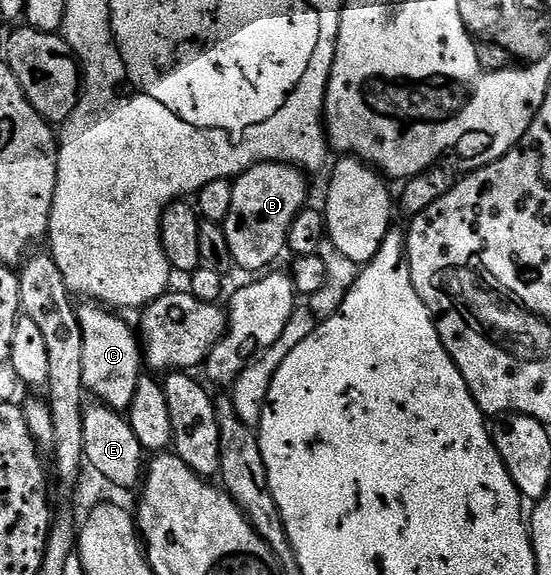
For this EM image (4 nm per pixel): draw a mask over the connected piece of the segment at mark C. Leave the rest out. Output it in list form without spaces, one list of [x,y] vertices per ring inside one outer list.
[[[93,300],[77,307],[80,328],[83,332],[83,382],[82,388],[91,399],[119,412],[129,411],[132,392],[144,370],[144,359],[139,335],[121,318],[121,313]]]

